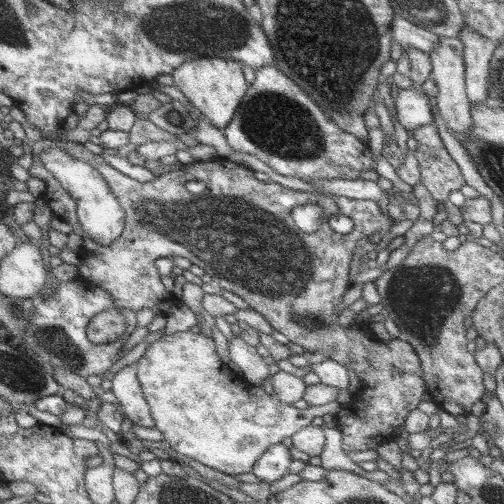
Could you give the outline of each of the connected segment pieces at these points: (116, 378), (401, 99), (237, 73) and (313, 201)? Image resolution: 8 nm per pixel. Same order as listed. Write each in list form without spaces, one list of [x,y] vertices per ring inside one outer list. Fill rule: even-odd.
[[[126,365],[110,379],[112,381],[111,390],[125,417],[136,426],[154,426],[149,404],[144,398],[137,377],[137,365]]]
[[[420,88],[398,90],[394,100],[398,122],[408,131],[433,123],[431,101]]]
[[[202,57],[183,62],[172,71],[167,81],[180,89],[203,120],[219,129],[226,128],[232,120],[249,87],[242,73],[242,63],[222,57]]]
[[[46,138],[39,139],[34,144],[31,143],[32,153],[25,165],[31,177],[46,183],[43,198],[53,215],[66,221],[72,227],[72,231],[83,238],[81,247],[86,252],[84,252],[82,262],[77,266],[78,275],[87,283],[92,283],[106,291],[114,303],[115,308],[99,312],[88,323],[87,337],[93,343],[114,342],[124,332],[125,320],[121,315],[122,309],[130,309],[136,313],[142,308],[148,308],[154,312],[154,316],[167,317],[170,315],[176,309],[177,299],[174,293],[164,291],[165,287],[154,261],[157,258],[172,259],[175,256],[182,256],[203,268],[204,273],[210,275],[214,283],[219,284],[223,290],[242,298],[252,310],[261,314],[270,323],[273,330],[281,332],[294,344],[306,348],[310,353],[324,353],[328,359],[335,360],[345,367],[354,364],[355,373],[362,380],[365,388],[362,398],[356,401],[348,399],[335,416],[338,428],[343,435],[343,449],[347,454],[355,450],[374,450],[379,445],[394,440],[396,429],[405,422],[408,413],[417,408],[423,400],[422,395],[427,392],[427,386],[421,373],[420,359],[414,356],[413,346],[408,346],[406,341],[394,338],[384,342],[376,336],[364,335],[362,330],[354,330],[351,327],[342,329],[338,325],[338,316],[334,313],[334,306],[342,301],[351,285],[348,264],[352,260],[354,247],[358,244],[358,240],[376,233],[384,237],[395,224],[390,217],[384,216],[386,212],[383,212],[376,203],[352,200],[344,196],[320,195],[300,192],[300,190],[296,192],[296,190],[284,188],[271,180],[260,182],[255,178],[253,170],[230,162],[224,162],[222,166],[222,162],[194,161],[192,164],[184,165],[178,171],[162,173],[142,184],[109,166],[101,155],[92,154],[83,144],[62,138],[58,146],[64,152],[67,151],[72,158],[92,166],[92,169],[106,180],[110,192],[116,196],[120,208],[124,210],[124,231],[112,244],[102,246],[83,235],[84,231],[79,225],[76,214],[76,202],[42,165],[40,156],[51,146],[52,141]],[[193,180],[202,182],[206,190],[201,194],[190,194],[186,189],[186,183]],[[302,205],[316,205],[322,209],[324,222],[320,224],[316,232],[301,232],[291,220],[292,210]],[[340,215],[354,220],[354,231],[346,235],[337,235],[334,230],[330,230],[327,222],[330,216]]]

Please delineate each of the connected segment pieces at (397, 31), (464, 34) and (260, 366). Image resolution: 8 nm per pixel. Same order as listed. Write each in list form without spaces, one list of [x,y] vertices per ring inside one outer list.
[[[396,14],[389,24],[394,43],[401,44],[404,48],[412,46],[424,54],[430,54],[439,47],[439,35],[433,31],[426,30],[412,21]]]
[[[463,27],[458,38],[464,45],[465,91],[471,105],[475,102],[489,103],[488,77],[490,59],[496,47],[495,41],[490,41],[478,34],[473,28]]]
[[[234,334],[228,341],[228,356],[230,362],[237,364],[242,376],[252,386],[262,386],[269,374],[269,360],[256,351],[254,345],[248,344],[240,335]]]

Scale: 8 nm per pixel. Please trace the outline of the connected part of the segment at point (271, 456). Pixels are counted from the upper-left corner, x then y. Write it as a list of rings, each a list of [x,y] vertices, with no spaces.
[[[282,443],[268,448],[256,461],[252,474],[255,474],[264,483],[273,483],[280,480],[289,472],[288,466],[293,461],[289,448]]]

